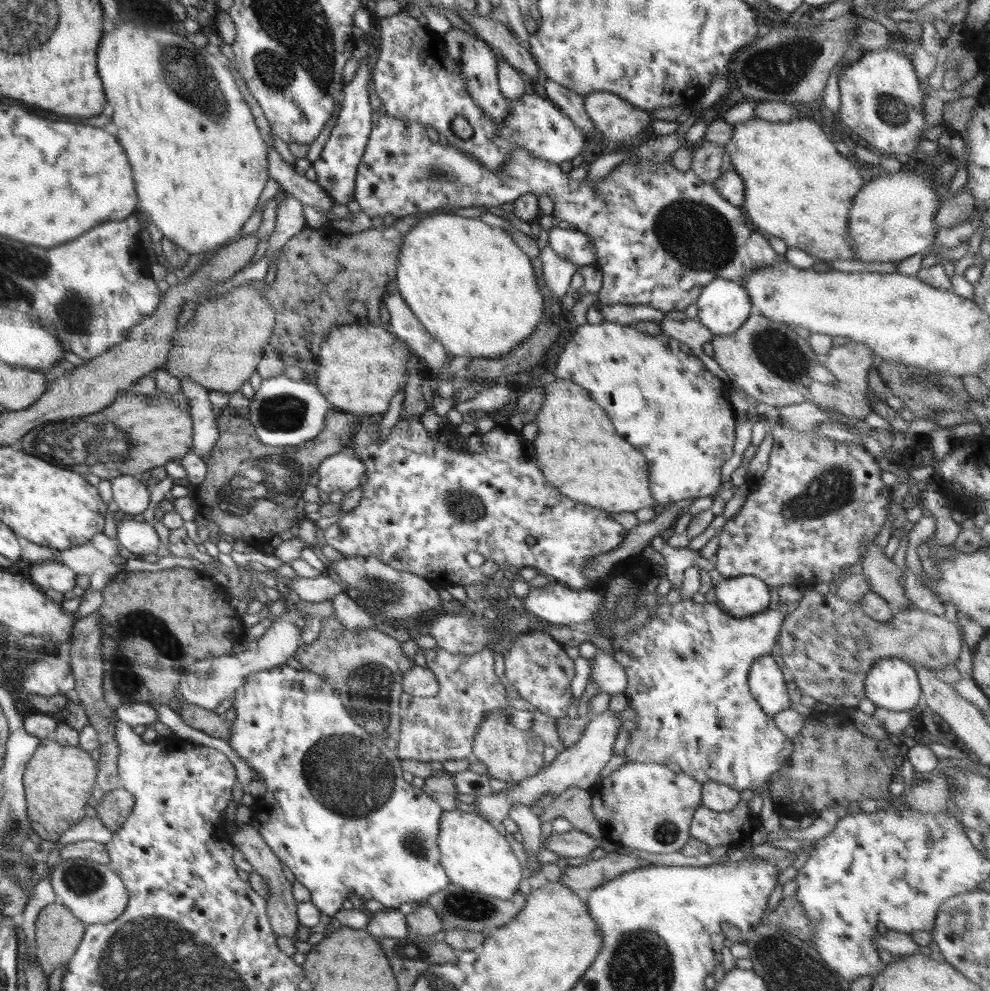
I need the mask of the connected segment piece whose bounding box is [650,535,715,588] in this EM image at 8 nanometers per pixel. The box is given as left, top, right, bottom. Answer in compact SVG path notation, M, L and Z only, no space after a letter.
M656 535L651 540L651 545L656 552L660 552L666 562L666 574L670 579L671 588L683 585L683 574L687 568L698 566L705 570L715 569L715 562L698 555L698 551L688 547L678 548L668 545L667 541Z

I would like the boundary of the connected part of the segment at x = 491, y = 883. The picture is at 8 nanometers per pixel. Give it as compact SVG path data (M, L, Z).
M457 808L442 811L438 848L440 848L442 868L448 880L456 887L502 900L511 899L519 891L523 869L516 854L512 852L504 832L496 829L484 817Z

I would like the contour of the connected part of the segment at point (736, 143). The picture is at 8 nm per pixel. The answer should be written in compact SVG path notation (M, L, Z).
M753 116L744 123L736 123L735 134L724 147L731 159L731 169L744 179L745 200L742 205L747 217L760 232L778 237L788 248L799 248L816 256L822 262L853 260L852 239L848 235L848 216L854 198L867 182L862 179L859 164L854 157L842 156L814 120L800 119L770 123Z

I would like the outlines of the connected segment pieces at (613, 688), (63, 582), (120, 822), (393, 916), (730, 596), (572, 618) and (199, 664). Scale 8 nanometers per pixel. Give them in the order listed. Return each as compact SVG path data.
M598 650L594 658L596 660L590 662L592 669L590 679L594 679L599 685L600 693L606 692L610 695L623 693L628 687L628 678L624 668L612 656L603 654L601 650Z
M56 561L46 562L40 566L31 566L30 580L33 581L42 591L52 588L64 594L76 586L77 574L68 566Z
M120 786L116 790L104 793L95 810L108 830L116 832L126 823L135 803L133 793Z
M384 907L369 916L364 928L373 937L404 938L409 935L405 915L396 907Z
M758 576L721 578L716 583L714 592L724 612L737 618L758 615L765 612L771 604L770 587Z
M550 580L543 587L531 587L528 596L520 598L526 609L536 615L536 619L554 625L579 626L594 619L605 603L605 596L593 589L573 589L568 585Z
M275 618L266 633L245 652L230 656L210 656L191 664L179 683L178 689L182 698L204 709L216 709L226 697L234 695L236 690L245 684L248 675L285 663L297 652L301 638L304 637L301 637L299 627L294 622L286 618Z

